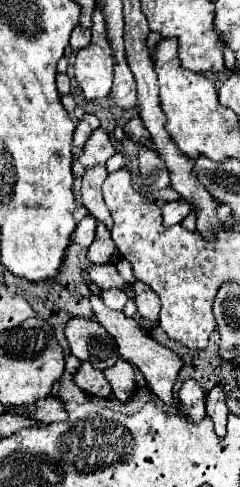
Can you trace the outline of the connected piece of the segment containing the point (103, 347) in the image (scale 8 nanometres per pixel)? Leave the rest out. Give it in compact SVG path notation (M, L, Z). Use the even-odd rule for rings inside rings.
M77 316L71 318L65 326L65 338L73 356L91 362L99 370L109 368L119 360L117 344L113 342L111 334L95 320Z

